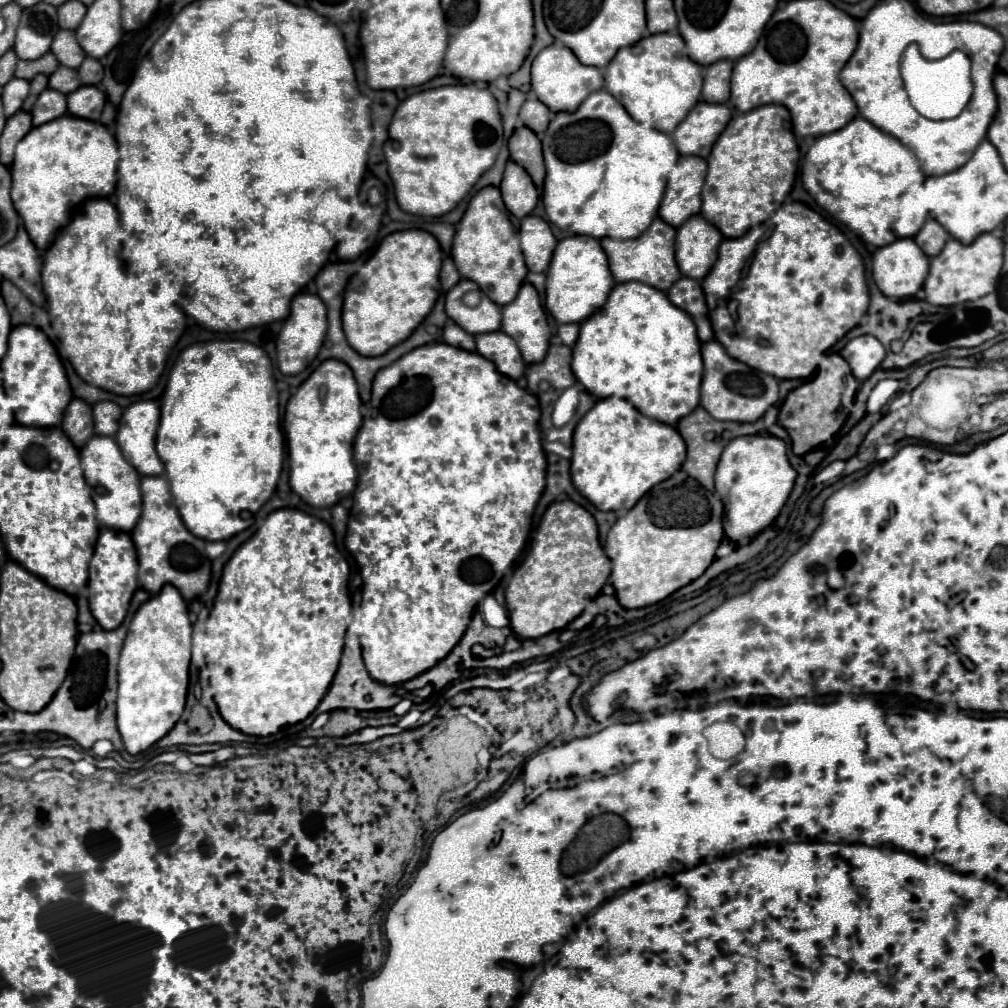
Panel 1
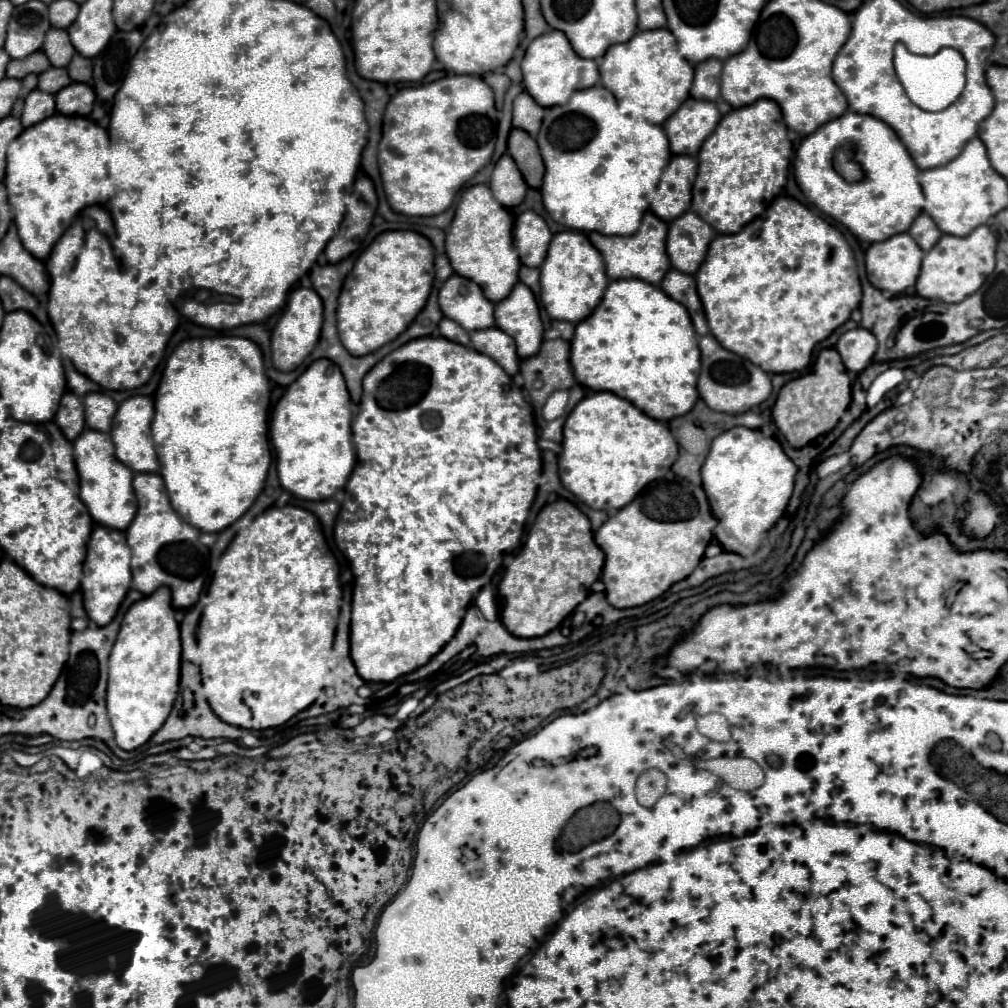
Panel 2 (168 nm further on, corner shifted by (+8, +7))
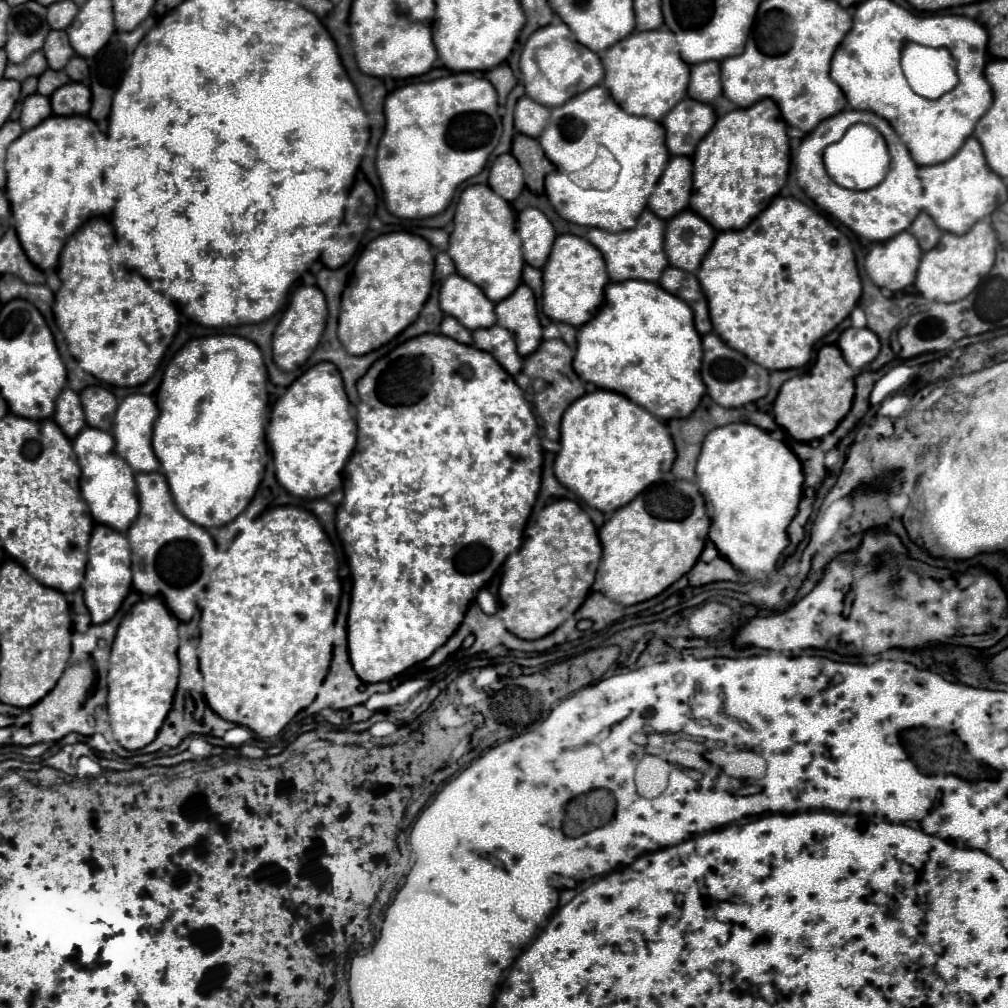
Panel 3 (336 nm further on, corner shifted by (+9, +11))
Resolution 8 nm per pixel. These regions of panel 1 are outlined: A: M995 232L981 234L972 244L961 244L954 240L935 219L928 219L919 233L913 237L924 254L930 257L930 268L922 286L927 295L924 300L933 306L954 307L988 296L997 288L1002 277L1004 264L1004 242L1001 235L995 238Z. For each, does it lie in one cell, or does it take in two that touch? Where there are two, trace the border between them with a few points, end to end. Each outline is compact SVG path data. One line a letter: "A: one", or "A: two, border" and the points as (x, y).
A: two, border (950, 237), (940, 251), (930, 257)

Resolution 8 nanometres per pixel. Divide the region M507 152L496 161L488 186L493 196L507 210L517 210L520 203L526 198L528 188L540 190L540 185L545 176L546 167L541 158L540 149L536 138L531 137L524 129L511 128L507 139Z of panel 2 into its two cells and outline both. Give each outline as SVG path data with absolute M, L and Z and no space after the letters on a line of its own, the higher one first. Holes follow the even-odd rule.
M511 128L506 151L515 160L528 188L539 191L546 167L543 164L536 138L531 137L524 129Z
M509 152L502 155L494 166L488 186L501 205L504 205L507 210L515 211L528 192L525 178L521 176Z

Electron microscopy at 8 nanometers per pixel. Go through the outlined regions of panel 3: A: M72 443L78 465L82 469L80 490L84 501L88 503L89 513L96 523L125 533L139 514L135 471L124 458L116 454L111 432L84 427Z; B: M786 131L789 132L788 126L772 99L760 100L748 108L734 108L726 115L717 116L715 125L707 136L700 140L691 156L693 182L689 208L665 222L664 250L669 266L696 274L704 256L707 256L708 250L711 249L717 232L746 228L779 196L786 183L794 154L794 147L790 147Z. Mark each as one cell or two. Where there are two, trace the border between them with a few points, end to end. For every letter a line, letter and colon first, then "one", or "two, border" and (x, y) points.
A: one
B: two, border (688, 209), (699, 214), (716, 232)

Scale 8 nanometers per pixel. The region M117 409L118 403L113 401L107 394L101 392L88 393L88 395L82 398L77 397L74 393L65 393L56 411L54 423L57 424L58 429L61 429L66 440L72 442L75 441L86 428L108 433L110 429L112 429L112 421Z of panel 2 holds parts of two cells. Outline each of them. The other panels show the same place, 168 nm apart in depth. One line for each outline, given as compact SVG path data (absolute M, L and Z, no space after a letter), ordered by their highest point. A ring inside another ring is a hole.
M88 393L82 397L86 428L108 433L112 429L114 413L118 403L104 393Z
M65 393L56 411L54 423L61 429L66 440L75 441L86 429L82 398L74 393Z

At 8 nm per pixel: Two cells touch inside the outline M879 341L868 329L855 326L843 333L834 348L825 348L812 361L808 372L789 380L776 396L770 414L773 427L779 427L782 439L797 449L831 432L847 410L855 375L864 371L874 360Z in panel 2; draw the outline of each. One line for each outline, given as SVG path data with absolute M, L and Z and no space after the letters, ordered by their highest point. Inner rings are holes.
M855 326L839 337L834 349L841 356L848 372L855 376L874 360L875 352L879 349L879 341L868 329Z
M825 348L812 361L808 372L789 380L776 396L770 414L773 427L779 427L782 439L797 449L818 440L831 432L847 410L852 394L854 377L843 364L843 360L834 348Z

